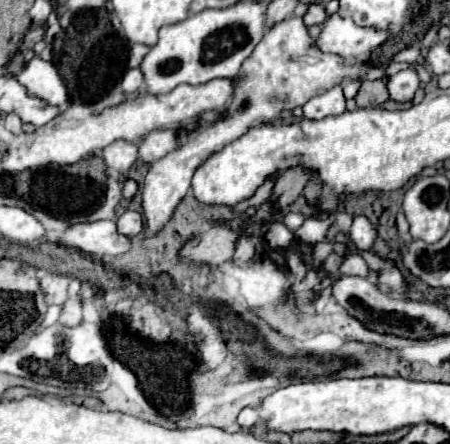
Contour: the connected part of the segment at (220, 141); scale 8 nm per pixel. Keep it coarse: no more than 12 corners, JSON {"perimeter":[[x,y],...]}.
{"perimeter":[[301,17],[271,27],[243,63],[233,103],[143,181],[143,235],[157,237],[195,169],[249,127],[355,79],[311,49]]}

